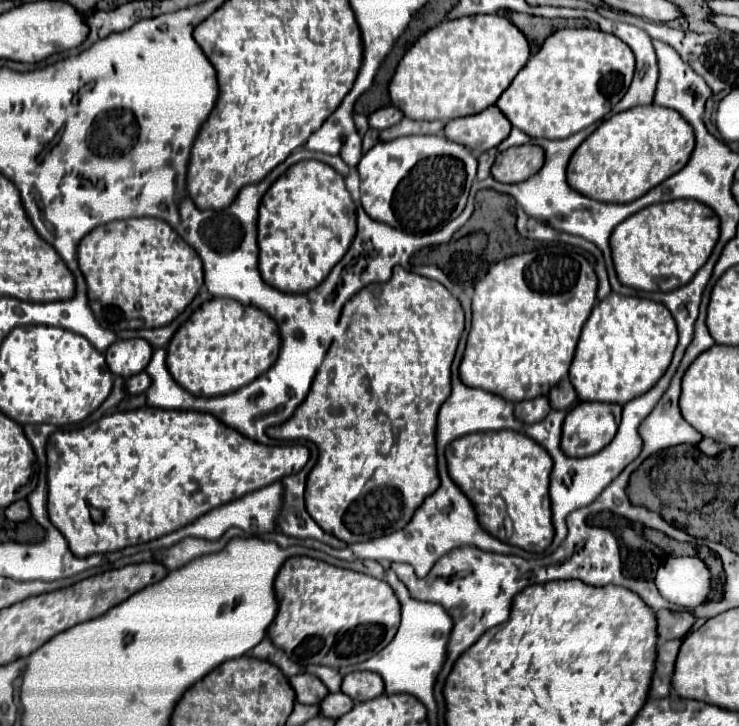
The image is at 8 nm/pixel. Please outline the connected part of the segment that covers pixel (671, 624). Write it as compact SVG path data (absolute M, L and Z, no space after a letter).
M658 611L658 637L660 641L684 639L696 617L690 611Z

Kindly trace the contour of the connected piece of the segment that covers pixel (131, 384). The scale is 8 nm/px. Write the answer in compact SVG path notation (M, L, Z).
M142 371L142 373L134 375L132 379L128 379L128 381L126 381L126 391L128 391L130 395L144 393L148 387L150 387L150 377L148 377L148 373L146 373L146 371Z

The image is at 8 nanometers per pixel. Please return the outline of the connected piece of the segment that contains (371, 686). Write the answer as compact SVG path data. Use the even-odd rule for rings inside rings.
M354 671L344 677L342 693L354 697L354 701L368 701L384 693L384 681L372 671Z

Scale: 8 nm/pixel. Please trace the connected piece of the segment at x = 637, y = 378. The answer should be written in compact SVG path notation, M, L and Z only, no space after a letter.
M610 293L594 305L570 365L570 381L582 401L602 401L624 405L644 395L666 373L678 345L678 327L666 305Z

